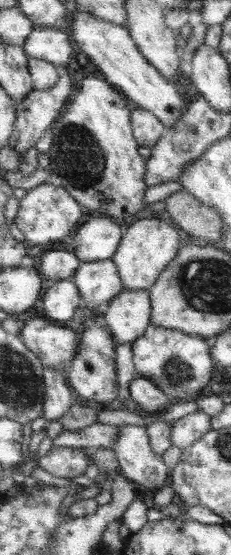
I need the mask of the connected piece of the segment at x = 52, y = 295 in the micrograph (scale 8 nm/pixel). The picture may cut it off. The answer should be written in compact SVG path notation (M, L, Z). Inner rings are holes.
M73 278L53 281L52 286L45 291L43 301L46 318L59 324L70 321L76 309L83 305L81 291Z

